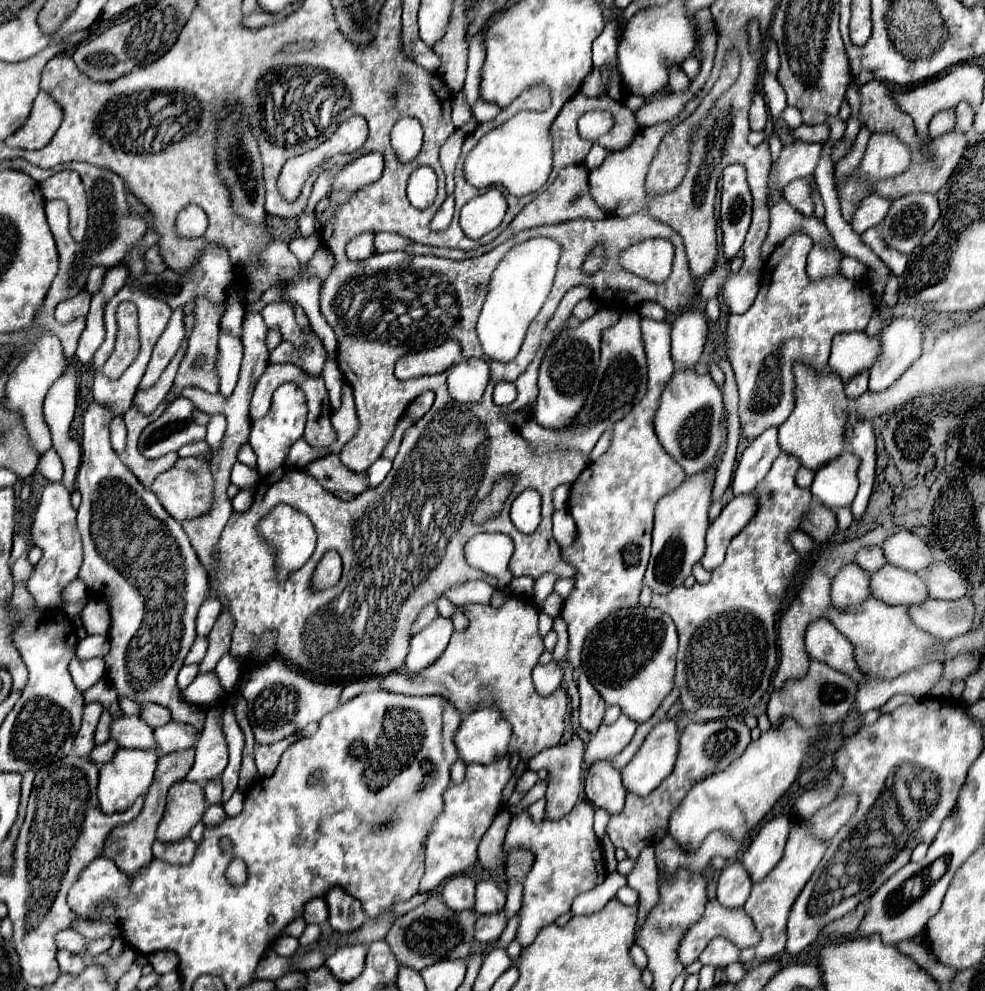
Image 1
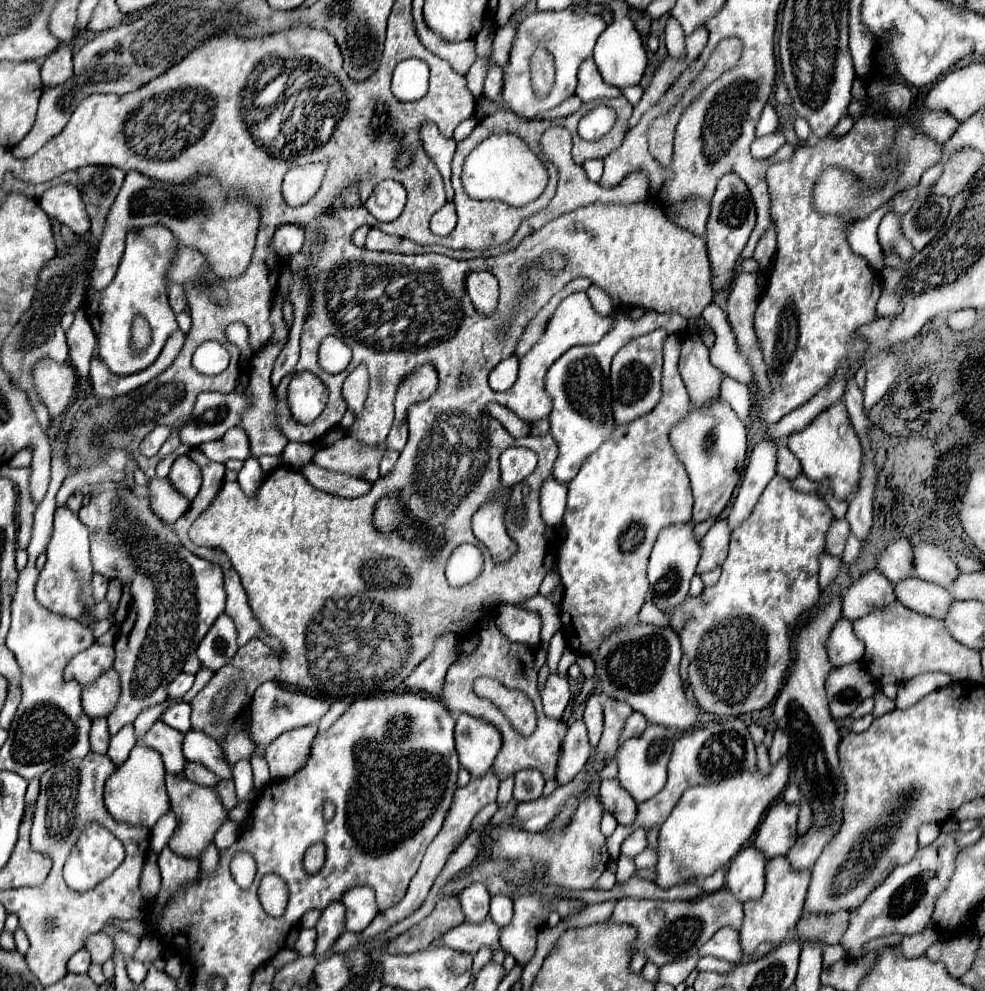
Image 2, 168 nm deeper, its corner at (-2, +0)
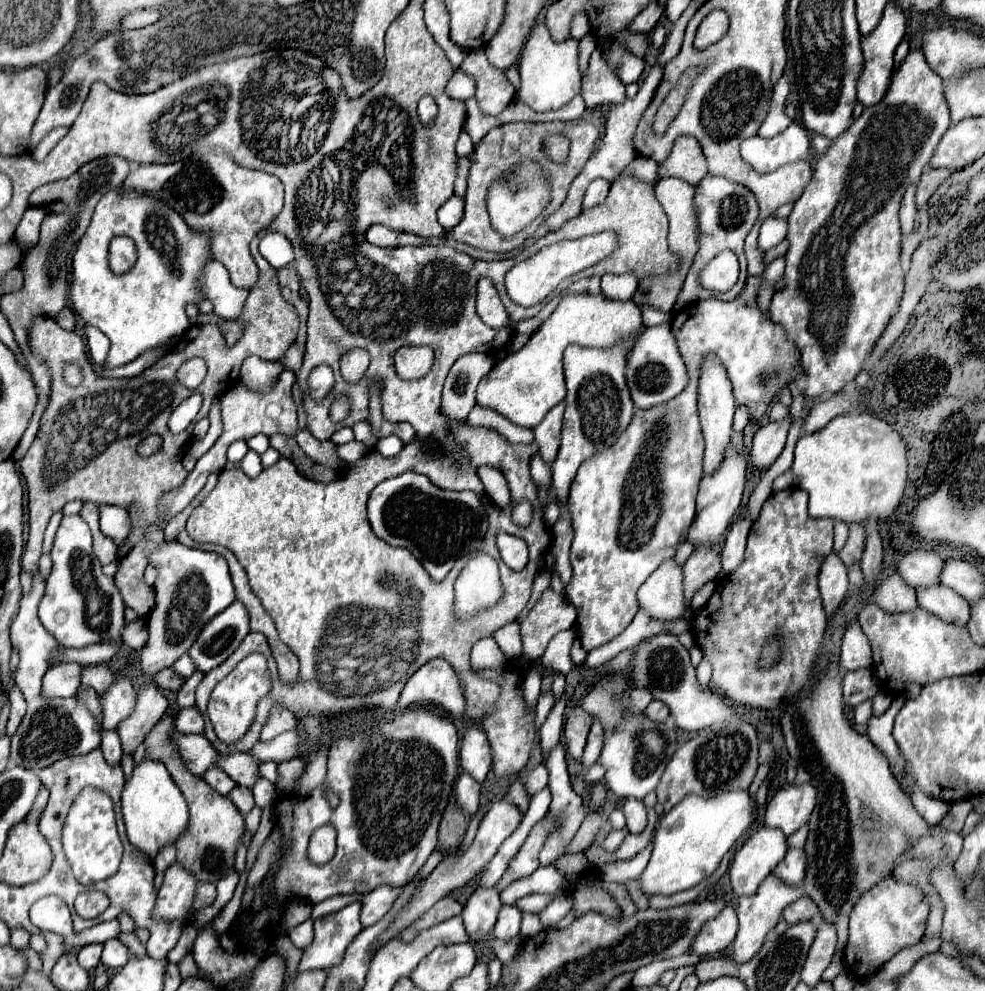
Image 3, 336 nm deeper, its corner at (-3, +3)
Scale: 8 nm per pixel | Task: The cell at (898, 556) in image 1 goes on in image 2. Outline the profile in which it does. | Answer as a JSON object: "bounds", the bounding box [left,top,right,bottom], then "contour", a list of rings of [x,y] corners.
{"bounds":[915,543,961,587],"contour":[[[931,543],[915,545],[915,563],[915,575],[919,579],[937,583],[941,587],[951,585],[961,575],[955,559],[943,547]]]}

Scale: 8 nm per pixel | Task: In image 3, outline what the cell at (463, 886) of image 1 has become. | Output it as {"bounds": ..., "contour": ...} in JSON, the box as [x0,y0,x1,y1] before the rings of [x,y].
{"bounds":[462,888,502,942],"contour":[[[476,888],[462,912],[464,928],[468,930],[468,936],[480,942],[486,934],[490,934],[496,924],[496,916],[500,908],[502,902],[498,898],[496,888]]]}

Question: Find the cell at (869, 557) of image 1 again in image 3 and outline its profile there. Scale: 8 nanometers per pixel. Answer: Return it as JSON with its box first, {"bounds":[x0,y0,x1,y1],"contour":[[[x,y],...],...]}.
{"bounds":[896,550,944,586],"contour":[[[912,550],[900,558],[896,572],[908,582],[908,586],[932,586],[938,584],[938,574],[944,560],[934,550]]]}

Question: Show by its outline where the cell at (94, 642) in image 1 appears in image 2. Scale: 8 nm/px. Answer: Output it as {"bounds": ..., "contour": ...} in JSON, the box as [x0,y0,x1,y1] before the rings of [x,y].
{"bounds":[65,643,115,685],"contour":[[[93,643],[89,649],[77,653],[65,667],[65,681],[77,681],[79,685],[95,683],[105,671],[113,669],[115,651]]]}

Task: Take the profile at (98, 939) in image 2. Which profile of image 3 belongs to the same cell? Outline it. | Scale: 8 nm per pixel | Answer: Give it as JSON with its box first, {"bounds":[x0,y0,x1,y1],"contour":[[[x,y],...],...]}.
{"bounds":[102,938,128,968],"contour":[[[110,938],[104,942],[104,950],[102,950],[102,964],[106,968],[122,968],[128,962],[128,950],[126,946],[118,940],[118,938]]]}

